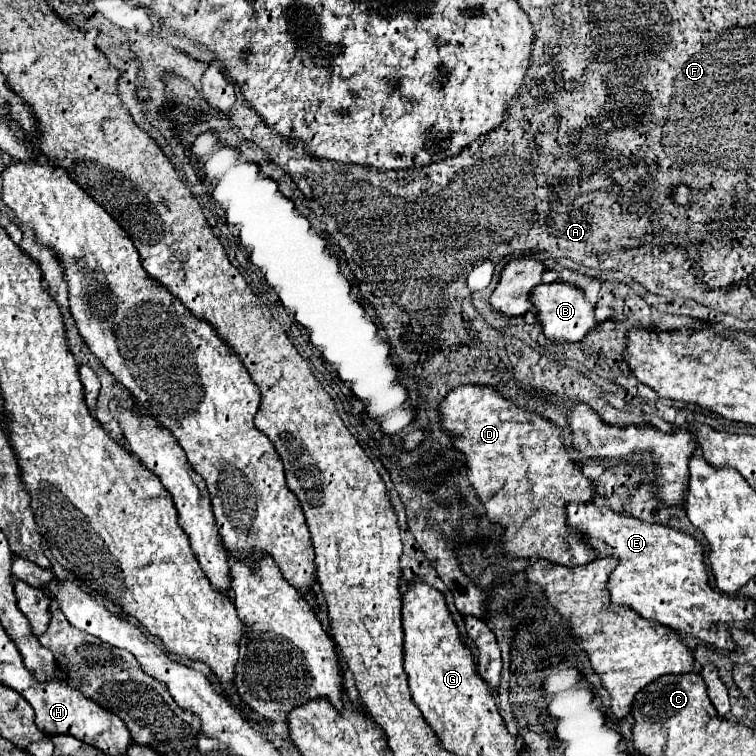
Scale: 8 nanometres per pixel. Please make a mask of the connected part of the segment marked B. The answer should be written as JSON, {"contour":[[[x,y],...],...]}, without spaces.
{"contour":[[[541,283],[529,293],[529,301],[535,307],[537,321],[543,327],[543,335],[549,341],[567,341],[577,343],[581,341],[587,331],[597,327],[597,321],[593,317],[593,305],[581,295],[581,291],[575,285],[569,283]]]}

